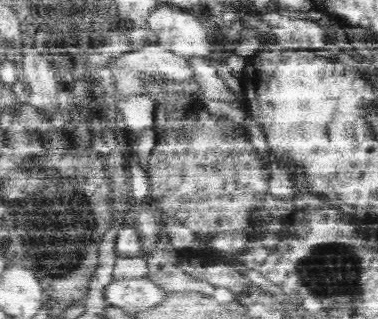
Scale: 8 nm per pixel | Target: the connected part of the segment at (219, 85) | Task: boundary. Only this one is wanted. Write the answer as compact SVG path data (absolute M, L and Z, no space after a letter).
M202 57L189 58L193 65L194 78L200 84L200 95L211 100L221 100L221 102L235 102L245 110L244 123L253 122L254 116L250 114L249 90L246 88L241 94L233 92L227 87L225 80L219 77L216 68Z

